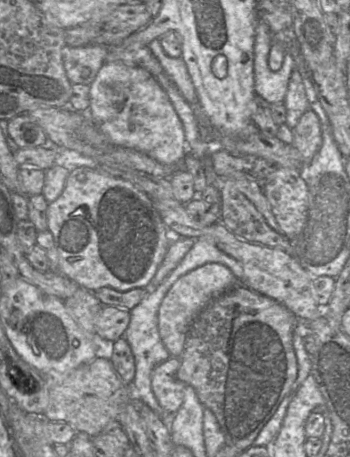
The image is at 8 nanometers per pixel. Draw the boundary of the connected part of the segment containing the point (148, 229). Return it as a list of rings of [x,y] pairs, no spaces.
[[[78,167],[69,173],[60,196],[48,204],[47,227],[57,249],[58,271],[92,292],[103,287],[117,291],[146,288],[173,240],[153,200],[145,192],[130,181],[90,167]]]

